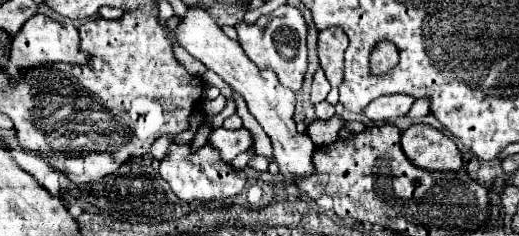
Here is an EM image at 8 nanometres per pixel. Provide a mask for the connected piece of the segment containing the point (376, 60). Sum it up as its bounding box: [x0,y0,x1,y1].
[370,43,398,75]

